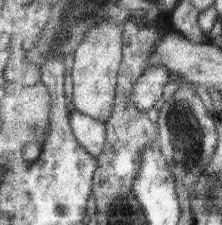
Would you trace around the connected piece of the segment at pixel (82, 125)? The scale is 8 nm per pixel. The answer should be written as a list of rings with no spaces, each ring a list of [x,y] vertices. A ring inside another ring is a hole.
[[[78,110],[72,120],[79,141],[91,154],[100,158],[109,141],[108,124]]]

